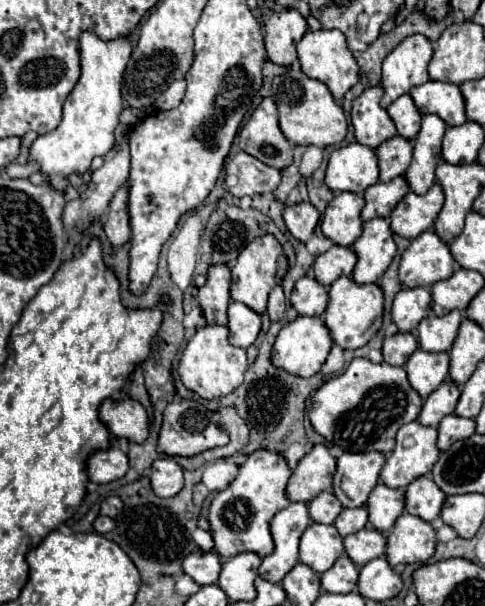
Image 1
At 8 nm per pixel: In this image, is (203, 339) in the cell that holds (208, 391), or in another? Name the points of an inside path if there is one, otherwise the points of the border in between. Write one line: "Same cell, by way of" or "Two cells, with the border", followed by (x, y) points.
Same cell, by way of (204, 365)

